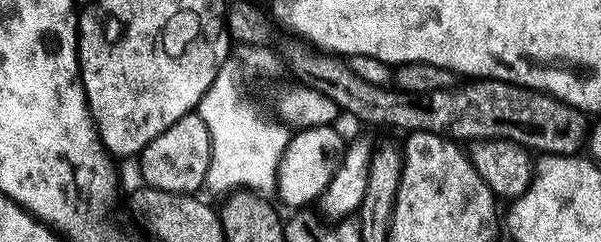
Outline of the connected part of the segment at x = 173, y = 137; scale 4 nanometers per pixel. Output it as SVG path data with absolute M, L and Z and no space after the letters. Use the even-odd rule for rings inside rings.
M196 111L185 113L172 127L160 131L156 139L152 139L142 148L142 177L147 186L160 191L172 191L194 195L206 183L208 167L210 166L210 136L208 123Z

